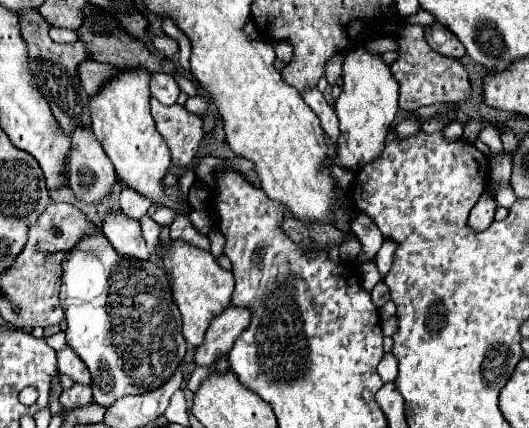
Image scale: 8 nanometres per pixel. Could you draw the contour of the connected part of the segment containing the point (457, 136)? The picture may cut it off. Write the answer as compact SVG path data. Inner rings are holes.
M463 120L463 122L451 122L451 124L447 124L447 126L441 130L441 134L443 134L445 140L461 140L461 136L463 136L463 126L465 126L465 120Z

